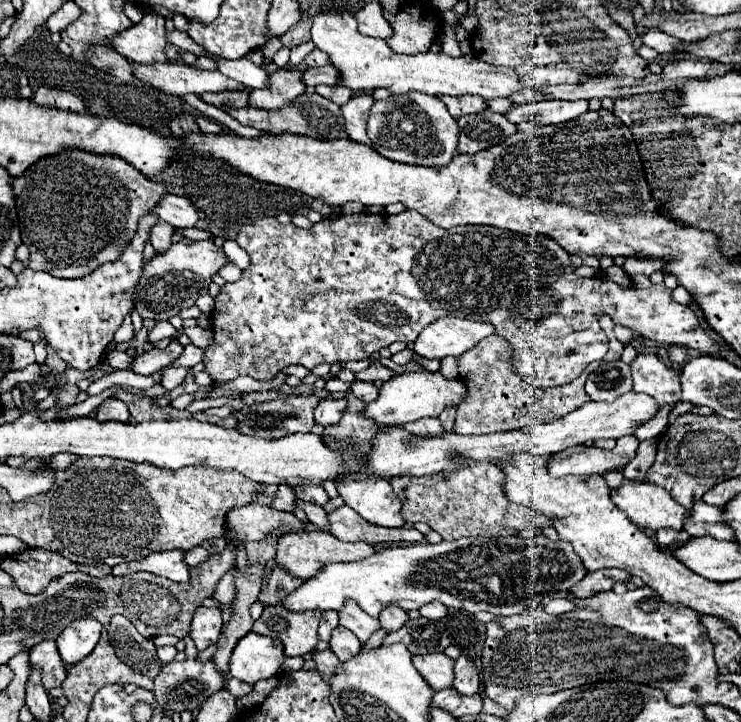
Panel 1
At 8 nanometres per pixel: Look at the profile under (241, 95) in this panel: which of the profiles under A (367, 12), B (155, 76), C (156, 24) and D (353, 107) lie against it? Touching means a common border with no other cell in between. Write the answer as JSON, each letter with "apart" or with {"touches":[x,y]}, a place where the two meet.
{"A":"apart","B":{"touches":[221,91]},"C":"apart","D":"apart"}

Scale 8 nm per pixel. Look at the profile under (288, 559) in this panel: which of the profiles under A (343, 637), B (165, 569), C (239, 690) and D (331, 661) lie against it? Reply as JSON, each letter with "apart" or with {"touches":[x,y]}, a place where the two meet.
{"A":"apart","B":"apart","C":"apart","D":"apart"}

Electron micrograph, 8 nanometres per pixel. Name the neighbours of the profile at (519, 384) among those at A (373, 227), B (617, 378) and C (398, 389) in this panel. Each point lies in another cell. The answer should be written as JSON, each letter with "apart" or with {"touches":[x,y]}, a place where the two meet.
{"A":{"touches":[523,377]},"B":{"touches":[585,390]},"C":{"touches":[467,391]}}

